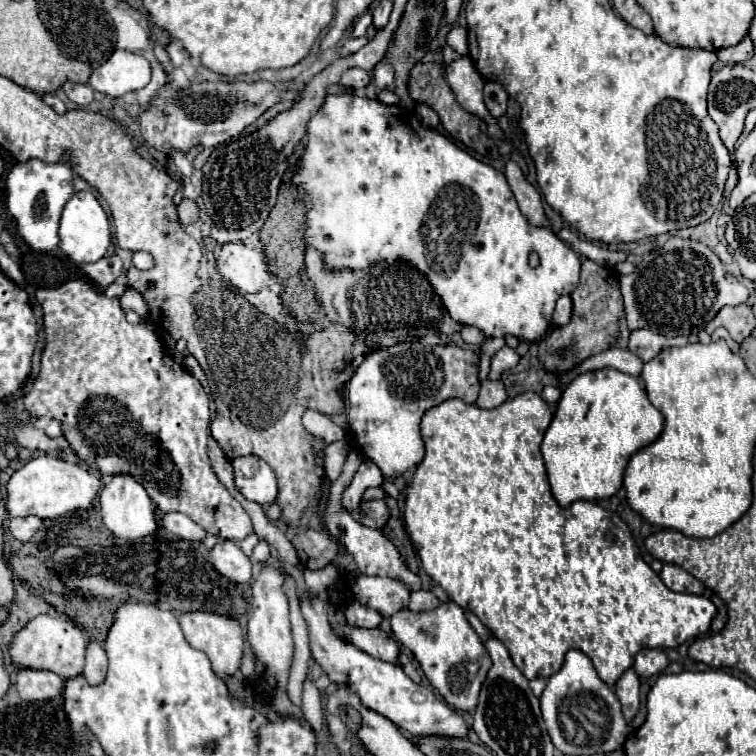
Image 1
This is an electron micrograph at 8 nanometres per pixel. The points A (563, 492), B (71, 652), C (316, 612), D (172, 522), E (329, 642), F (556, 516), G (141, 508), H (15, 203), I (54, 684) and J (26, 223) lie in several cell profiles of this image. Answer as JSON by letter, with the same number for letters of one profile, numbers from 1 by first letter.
{"A":1,"B":2,"C":3,"D":4,"E":3,"F":5,"G":6,"H":7,"I":8,"J":7}

